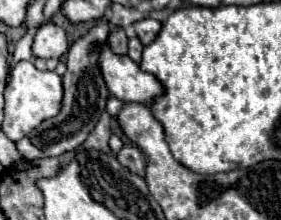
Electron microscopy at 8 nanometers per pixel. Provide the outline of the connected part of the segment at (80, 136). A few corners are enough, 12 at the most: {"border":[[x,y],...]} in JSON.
{"border":[[98,21],[68,51],[64,101],[16,143],[24,159],[76,149],[98,123],[110,91]]}

